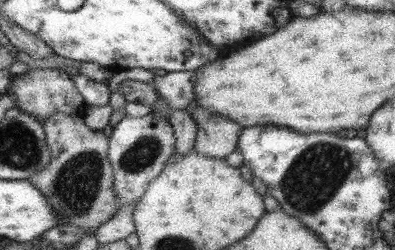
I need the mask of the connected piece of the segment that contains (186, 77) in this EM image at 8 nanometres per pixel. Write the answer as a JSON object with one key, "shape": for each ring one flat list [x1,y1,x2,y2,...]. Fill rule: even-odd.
{"shape":[[167,72,164,76,155,75,154,77,155,82,153,82,153,85,152,82,149,84,157,94,167,101,169,109,190,106,191,100,195,98,193,88,197,83,197,72]]}

